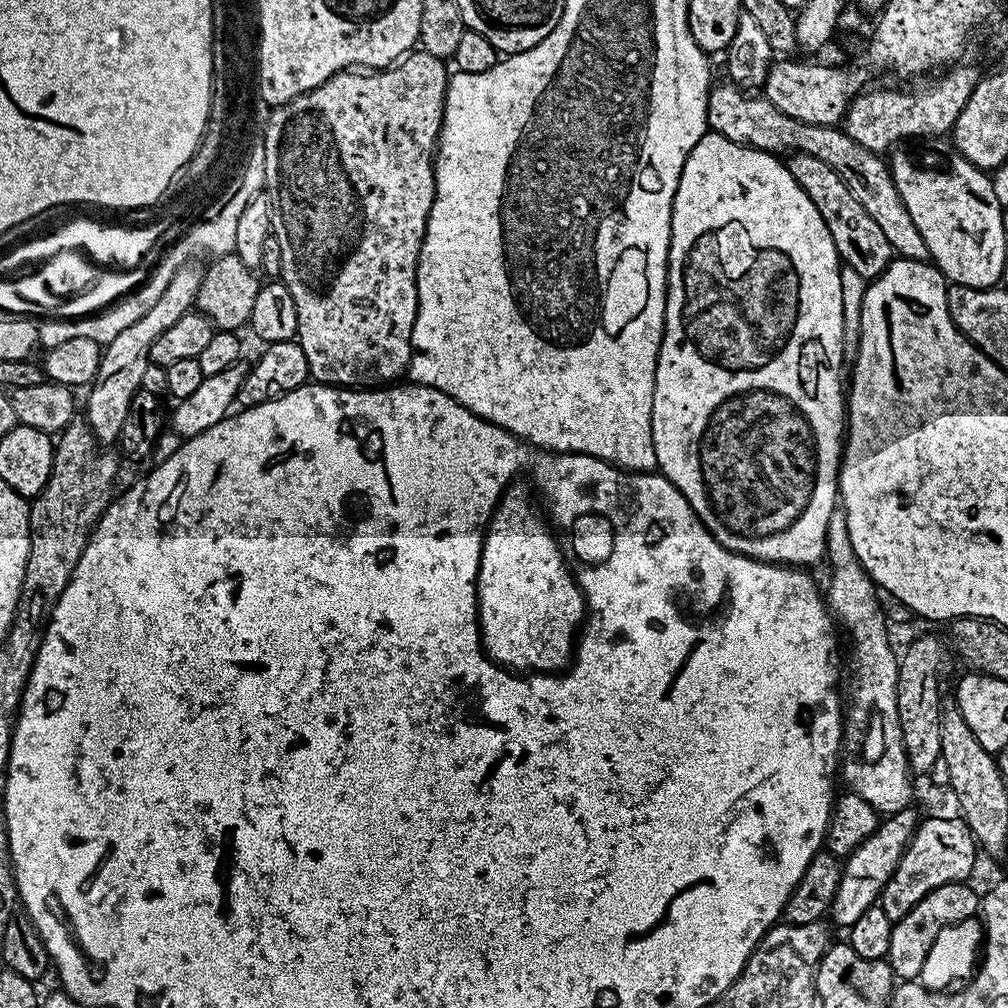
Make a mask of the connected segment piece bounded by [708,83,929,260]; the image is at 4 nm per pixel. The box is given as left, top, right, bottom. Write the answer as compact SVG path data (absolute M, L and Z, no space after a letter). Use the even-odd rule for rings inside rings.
M718 84L708 93L708 126L711 131L730 138L730 142L735 144L747 144L748 147L756 148L759 152L780 154L780 151L785 148L785 153L805 152L826 162L826 166L834 169L838 178L842 178L842 182L846 182L848 192L854 194L854 198L858 198L862 210L866 210L866 214L870 214L870 218L874 218L874 222L878 222L882 234L886 234L893 253L897 257L906 260L929 259L926 242L922 239L922 234L918 234L918 226L914 226L914 218L910 218L910 210L906 210L906 206L892 181L889 165L881 153L866 150L866 146L858 146L858 142L854 142L854 138L850 138L844 133L843 127L818 126L810 122L798 122L798 118L790 118L790 114L782 114L782 110L775 108L769 100L764 99L763 95L747 96L742 89L735 88L732 84Z

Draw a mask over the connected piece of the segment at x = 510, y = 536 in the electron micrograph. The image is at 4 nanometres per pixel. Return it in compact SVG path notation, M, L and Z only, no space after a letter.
M524 492L501 499L480 551L476 606L480 642L489 660L509 670L556 674L567 669L573 659L586 605L575 575L564 565L561 541L552 537L549 521L541 516L532 509Z

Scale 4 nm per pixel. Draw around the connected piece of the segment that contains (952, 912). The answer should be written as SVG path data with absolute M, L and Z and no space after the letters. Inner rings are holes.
M957 882L938 886L938 890L926 894L926 898L922 898L922 902L918 902L918 906L914 906L914 910L910 910L910 914L906 914L906 918L893 923L890 950L886 959L892 965L893 973L901 981L916 980L919 977L923 970L923 963L926 962L926 956L942 930L951 924L975 917L981 911L981 893L979 891L976 893L970 885L971 883L968 882Z

